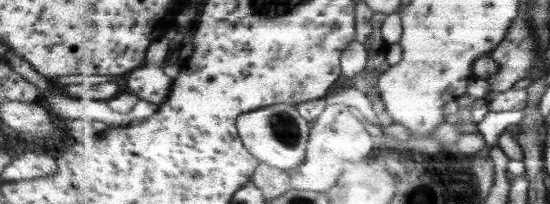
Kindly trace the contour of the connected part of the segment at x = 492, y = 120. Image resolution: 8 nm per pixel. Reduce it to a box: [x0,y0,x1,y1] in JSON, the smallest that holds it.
[477,110,525,158]

